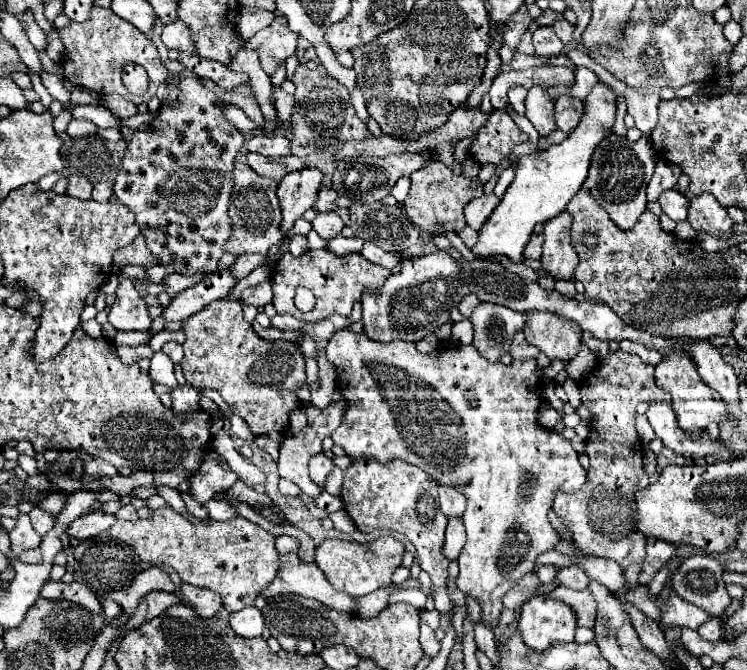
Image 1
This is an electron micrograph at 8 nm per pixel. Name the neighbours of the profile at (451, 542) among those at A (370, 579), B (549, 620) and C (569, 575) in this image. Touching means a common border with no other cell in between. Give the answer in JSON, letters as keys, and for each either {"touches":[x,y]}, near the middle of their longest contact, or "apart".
{"A":"apart","B":"apart","C":"apart"}

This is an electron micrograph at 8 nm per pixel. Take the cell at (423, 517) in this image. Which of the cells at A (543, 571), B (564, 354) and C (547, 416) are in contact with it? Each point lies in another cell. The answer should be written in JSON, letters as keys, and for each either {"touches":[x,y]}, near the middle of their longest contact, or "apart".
{"A":"apart","B":"apart","C":"apart"}

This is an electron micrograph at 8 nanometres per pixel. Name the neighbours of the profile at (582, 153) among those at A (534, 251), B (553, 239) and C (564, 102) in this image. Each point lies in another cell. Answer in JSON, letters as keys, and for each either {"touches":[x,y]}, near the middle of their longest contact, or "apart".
{"A":{"touches":[524,249]},"B":{"touches":[555,216]},"C":{"touches":[581,119]}}

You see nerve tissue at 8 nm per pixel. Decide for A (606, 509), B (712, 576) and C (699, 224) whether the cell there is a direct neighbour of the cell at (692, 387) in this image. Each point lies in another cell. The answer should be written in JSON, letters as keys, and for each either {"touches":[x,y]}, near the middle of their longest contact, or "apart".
{"A":{"touches":[661,387]},"B":"apart","C":"apart"}

